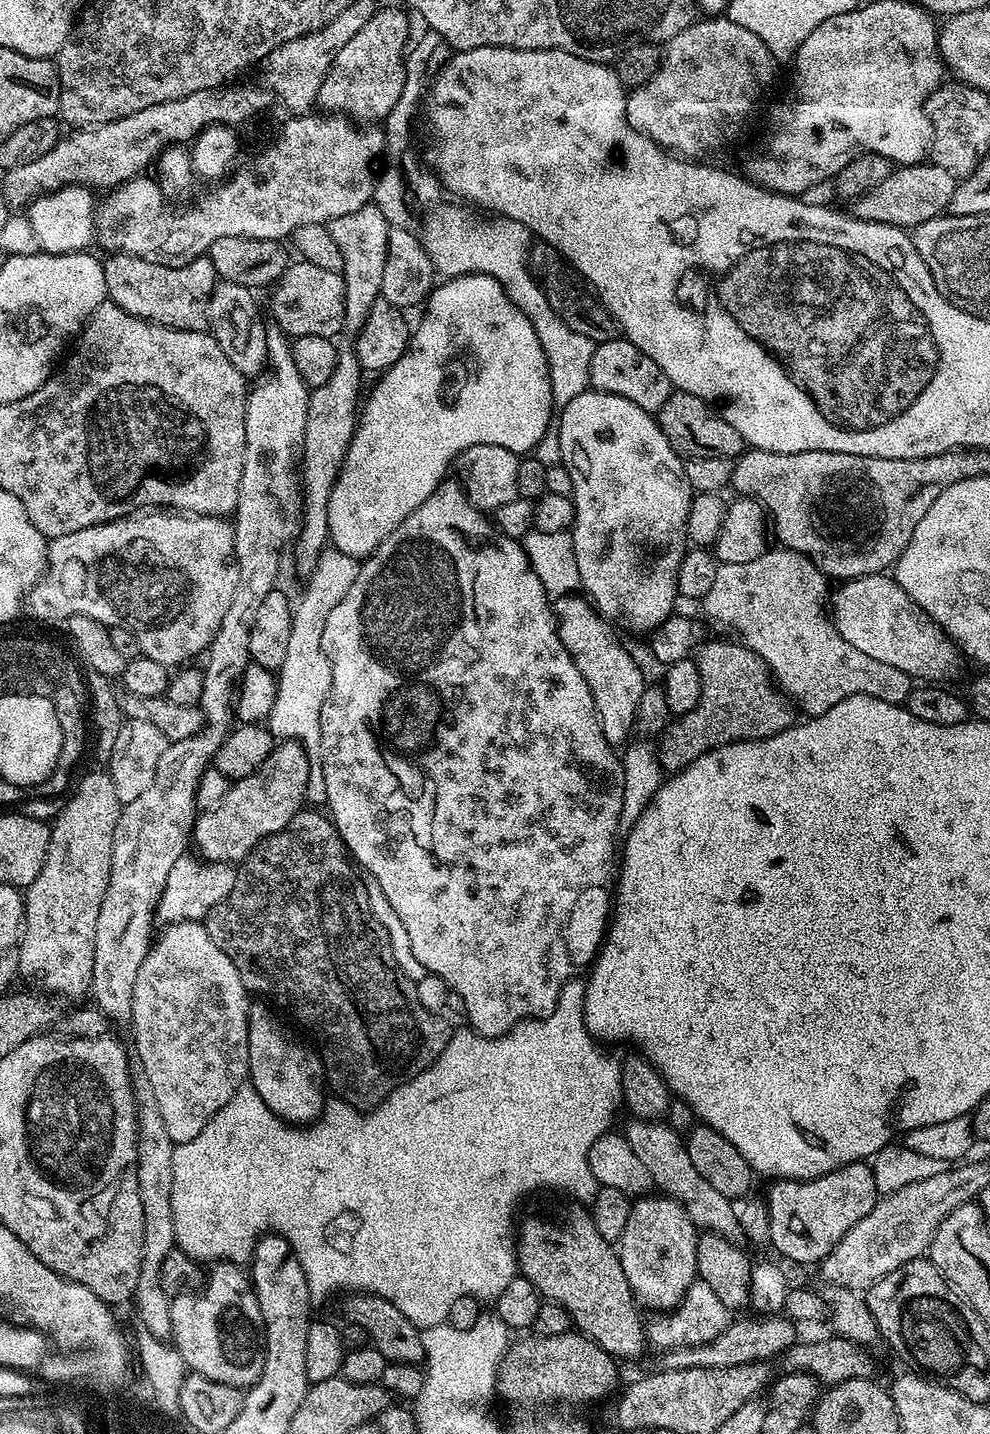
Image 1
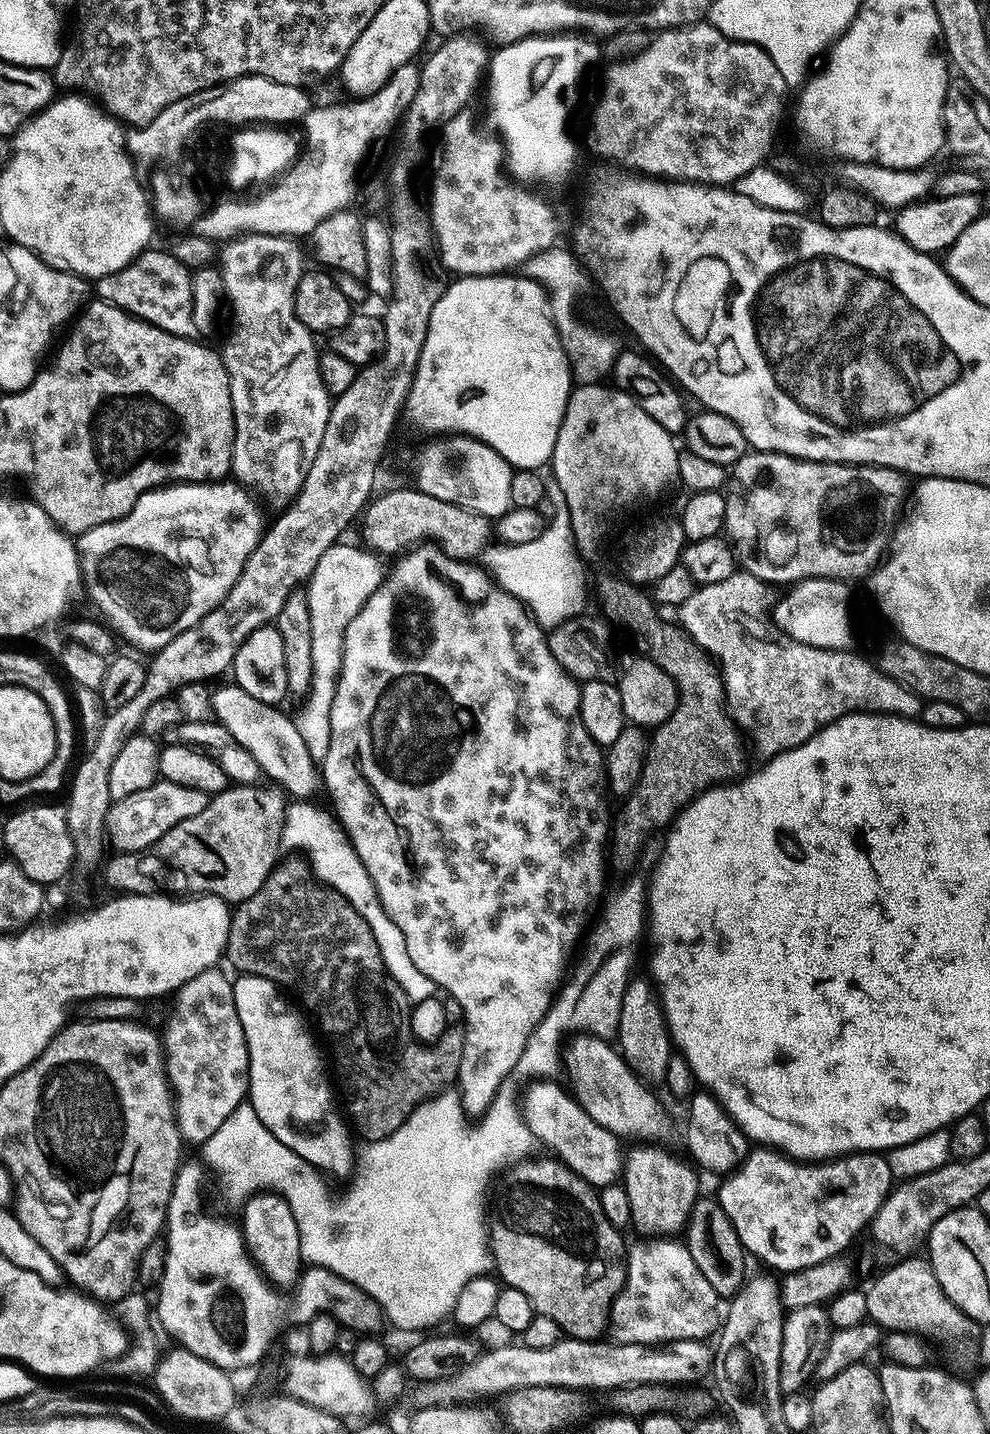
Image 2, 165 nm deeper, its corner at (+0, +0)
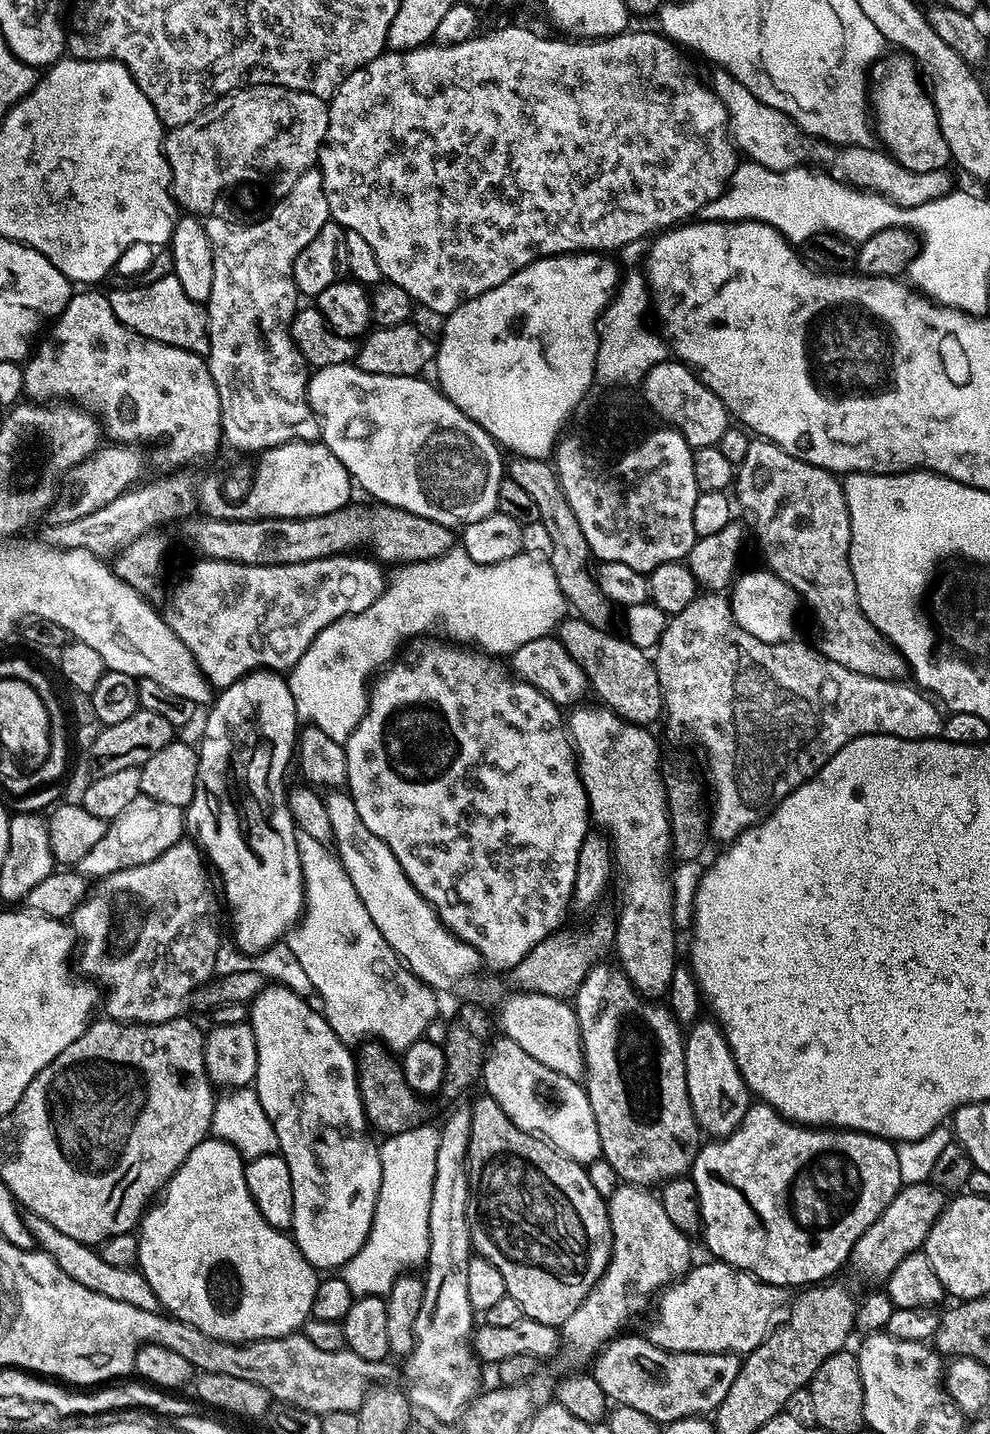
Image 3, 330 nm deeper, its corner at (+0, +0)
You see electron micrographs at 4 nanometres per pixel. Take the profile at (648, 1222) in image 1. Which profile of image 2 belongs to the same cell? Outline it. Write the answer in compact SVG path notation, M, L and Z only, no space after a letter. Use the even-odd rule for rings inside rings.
M644 1142L641 1148L627 1149L624 1158L624 1171L622 1183L626 1194L630 1198L630 1214L632 1224L640 1227L644 1234L676 1234L688 1223L688 1216L692 1213L694 1202L701 1195L700 1180L696 1177L697 1169L683 1155L675 1156L664 1148L655 1148L655 1143Z

